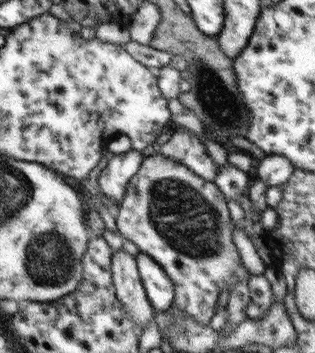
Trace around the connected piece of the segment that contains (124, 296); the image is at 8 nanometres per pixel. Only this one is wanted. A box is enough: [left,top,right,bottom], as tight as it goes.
[111,249,153,334]

